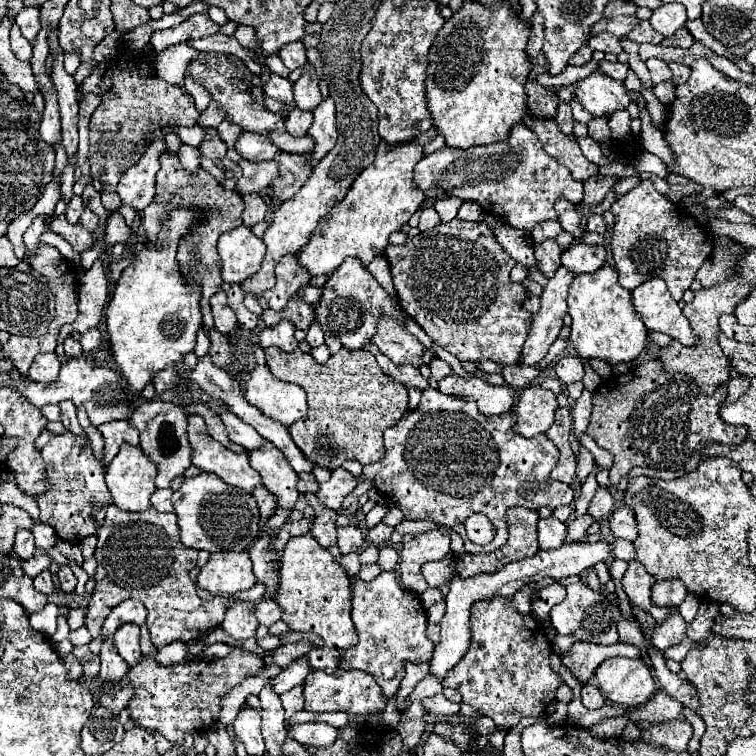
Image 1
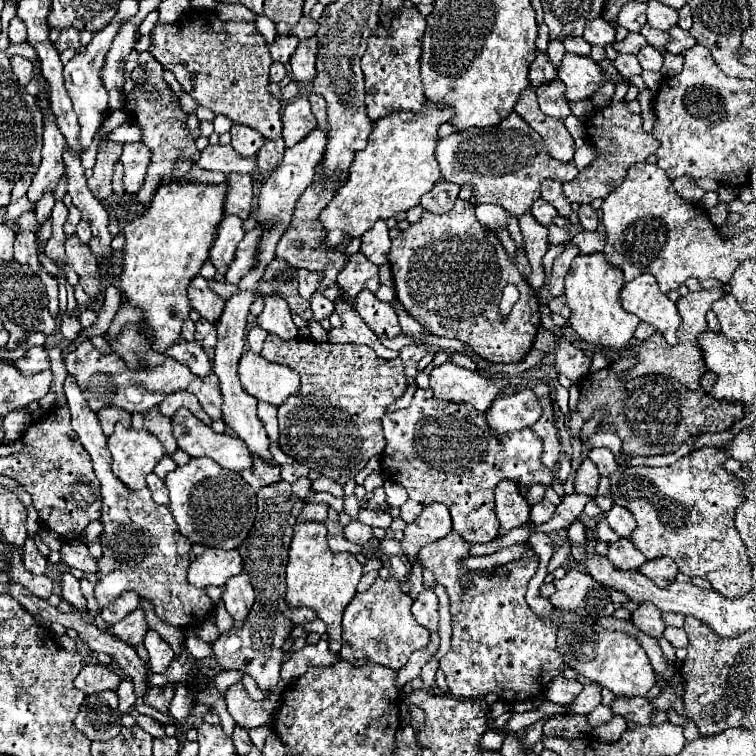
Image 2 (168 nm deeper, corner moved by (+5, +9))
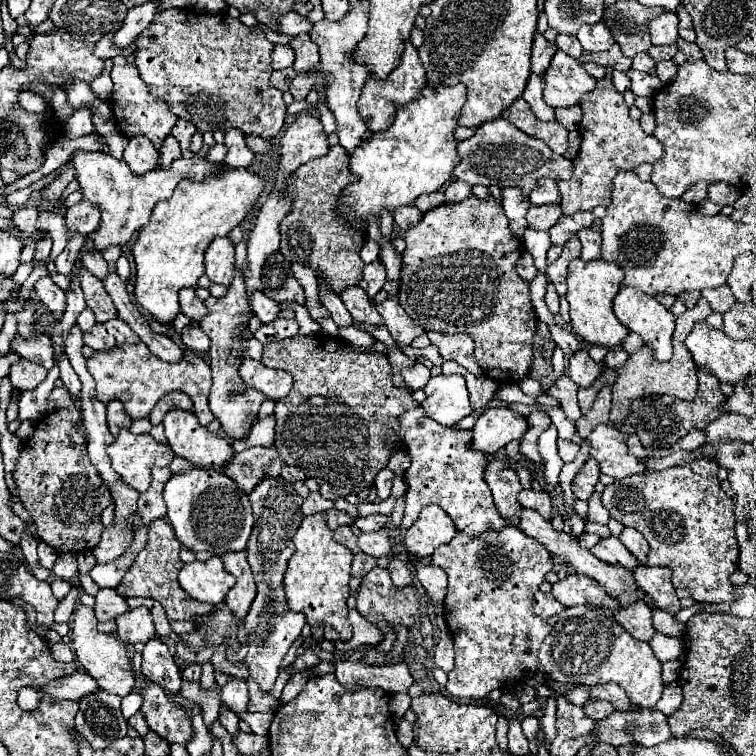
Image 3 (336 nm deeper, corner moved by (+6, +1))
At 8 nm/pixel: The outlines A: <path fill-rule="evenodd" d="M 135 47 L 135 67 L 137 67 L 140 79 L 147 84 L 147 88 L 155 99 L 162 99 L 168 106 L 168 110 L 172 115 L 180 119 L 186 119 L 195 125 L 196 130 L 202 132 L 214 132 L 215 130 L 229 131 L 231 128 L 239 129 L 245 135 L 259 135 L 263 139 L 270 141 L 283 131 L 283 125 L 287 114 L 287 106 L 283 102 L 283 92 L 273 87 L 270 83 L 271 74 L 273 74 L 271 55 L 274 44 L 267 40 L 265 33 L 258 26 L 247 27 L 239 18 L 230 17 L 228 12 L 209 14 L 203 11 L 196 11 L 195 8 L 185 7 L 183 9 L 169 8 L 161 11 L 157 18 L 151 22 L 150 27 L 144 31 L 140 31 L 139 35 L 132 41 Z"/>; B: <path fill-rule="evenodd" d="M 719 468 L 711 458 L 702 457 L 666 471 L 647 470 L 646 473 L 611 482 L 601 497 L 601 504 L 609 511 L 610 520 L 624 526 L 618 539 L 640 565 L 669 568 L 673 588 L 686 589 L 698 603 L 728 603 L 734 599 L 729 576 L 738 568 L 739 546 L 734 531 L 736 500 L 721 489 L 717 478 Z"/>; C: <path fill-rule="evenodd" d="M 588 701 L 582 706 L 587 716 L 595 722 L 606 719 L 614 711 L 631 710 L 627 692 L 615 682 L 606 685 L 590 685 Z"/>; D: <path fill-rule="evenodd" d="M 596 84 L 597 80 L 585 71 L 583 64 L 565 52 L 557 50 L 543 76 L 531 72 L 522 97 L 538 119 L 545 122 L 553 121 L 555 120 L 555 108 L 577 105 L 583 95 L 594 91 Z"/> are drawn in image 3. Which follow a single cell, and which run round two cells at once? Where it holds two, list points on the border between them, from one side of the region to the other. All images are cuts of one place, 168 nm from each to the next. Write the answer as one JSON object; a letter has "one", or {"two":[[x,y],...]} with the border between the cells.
{"A":"one","B":{"two":[[624,527],[634,528],[648,542],[649,551],[646,564]]},"C":{"two":[[588,701],[596,699],[607,700],[616,710]]},"D":{"two":[[542,76],[542,98],[554,108]]}}

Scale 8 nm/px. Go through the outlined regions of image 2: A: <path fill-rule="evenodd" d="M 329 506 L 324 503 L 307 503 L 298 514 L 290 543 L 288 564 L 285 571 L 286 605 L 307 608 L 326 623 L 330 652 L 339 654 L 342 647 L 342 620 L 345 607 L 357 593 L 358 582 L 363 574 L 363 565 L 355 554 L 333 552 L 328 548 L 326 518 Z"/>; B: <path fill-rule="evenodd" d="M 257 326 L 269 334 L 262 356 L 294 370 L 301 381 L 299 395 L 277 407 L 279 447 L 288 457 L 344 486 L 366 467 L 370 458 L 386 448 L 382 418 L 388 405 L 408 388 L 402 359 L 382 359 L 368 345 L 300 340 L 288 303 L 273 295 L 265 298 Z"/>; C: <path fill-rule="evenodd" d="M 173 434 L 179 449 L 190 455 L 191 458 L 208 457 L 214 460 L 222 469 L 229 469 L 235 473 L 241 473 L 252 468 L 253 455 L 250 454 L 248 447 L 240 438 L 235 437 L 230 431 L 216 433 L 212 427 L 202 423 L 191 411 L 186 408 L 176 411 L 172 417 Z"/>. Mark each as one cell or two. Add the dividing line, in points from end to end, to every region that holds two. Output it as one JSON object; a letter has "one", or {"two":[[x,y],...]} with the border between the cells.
{"A":{"two":[[324,522],[306,521],[296,523]]},"B":{"two":[[269,334],[275,333],[284,340],[297,339]]},"C":"one"}

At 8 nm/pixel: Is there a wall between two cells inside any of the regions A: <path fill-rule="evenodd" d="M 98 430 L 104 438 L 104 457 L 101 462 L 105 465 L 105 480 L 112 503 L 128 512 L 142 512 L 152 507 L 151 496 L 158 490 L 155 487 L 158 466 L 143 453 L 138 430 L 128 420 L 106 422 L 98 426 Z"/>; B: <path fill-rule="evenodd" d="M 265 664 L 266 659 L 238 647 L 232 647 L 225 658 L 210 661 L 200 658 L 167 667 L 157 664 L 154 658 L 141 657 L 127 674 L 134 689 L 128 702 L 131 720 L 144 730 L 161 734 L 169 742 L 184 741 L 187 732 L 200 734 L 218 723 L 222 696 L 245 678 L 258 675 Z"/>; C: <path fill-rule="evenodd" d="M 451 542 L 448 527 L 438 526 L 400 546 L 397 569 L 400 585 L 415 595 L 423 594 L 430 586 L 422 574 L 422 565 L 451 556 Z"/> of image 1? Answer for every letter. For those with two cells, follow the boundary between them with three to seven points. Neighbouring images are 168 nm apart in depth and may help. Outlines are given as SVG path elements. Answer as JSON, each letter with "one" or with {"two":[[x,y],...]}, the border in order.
{"A":{"two":[[139,445],[124,442],[105,466]]},"B":"one","C":"one"}

